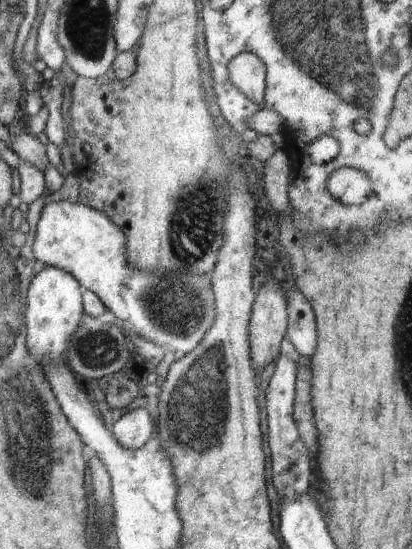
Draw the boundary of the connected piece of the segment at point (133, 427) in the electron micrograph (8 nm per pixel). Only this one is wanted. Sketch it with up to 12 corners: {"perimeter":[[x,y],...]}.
{"perimeter":[[146,409],[123,414],[110,429],[122,448],[136,450],[156,422]]}

